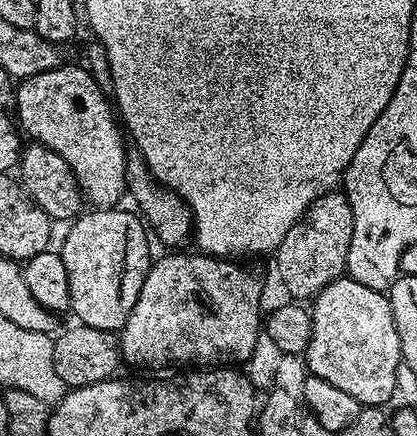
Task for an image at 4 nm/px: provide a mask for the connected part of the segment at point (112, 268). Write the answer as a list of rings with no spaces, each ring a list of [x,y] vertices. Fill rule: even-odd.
[[[91,208],[80,213],[70,223],[67,235],[63,238],[63,247],[57,252],[65,264],[65,272],[69,276],[69,307],[70,313],[75,313],[82,325],[108,332],[119,332],[134,312],[134,305],[141,293],[141,286],[149,272],[153,255],[151,246],[147,243],[148,227],[138,213],[123,210],[124,208]]]

